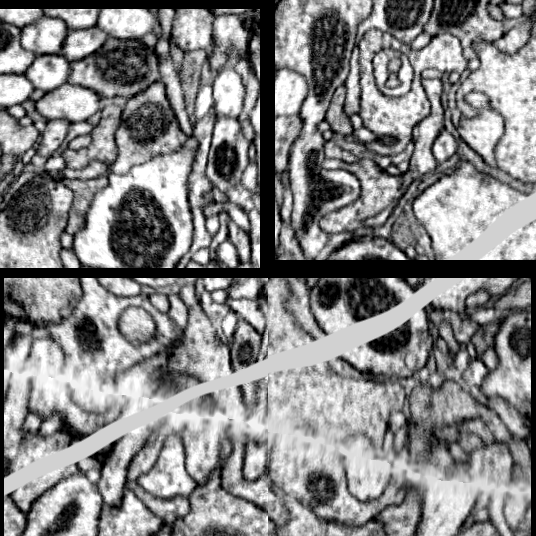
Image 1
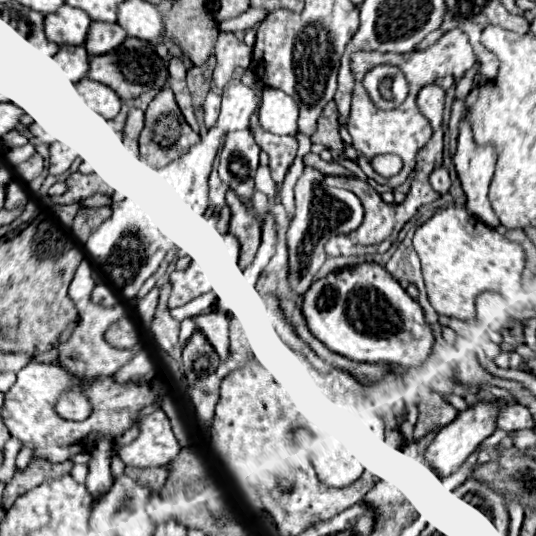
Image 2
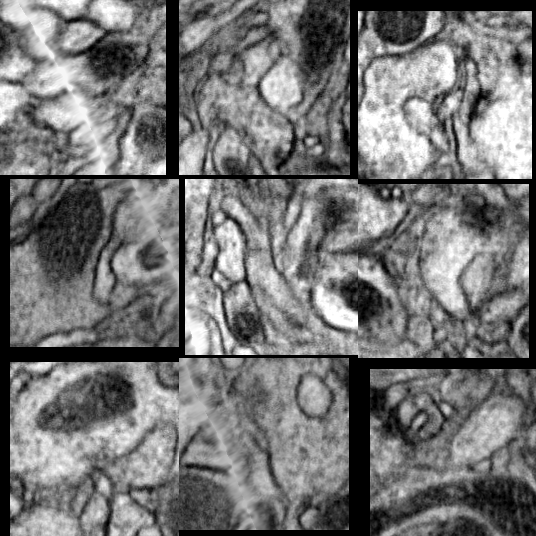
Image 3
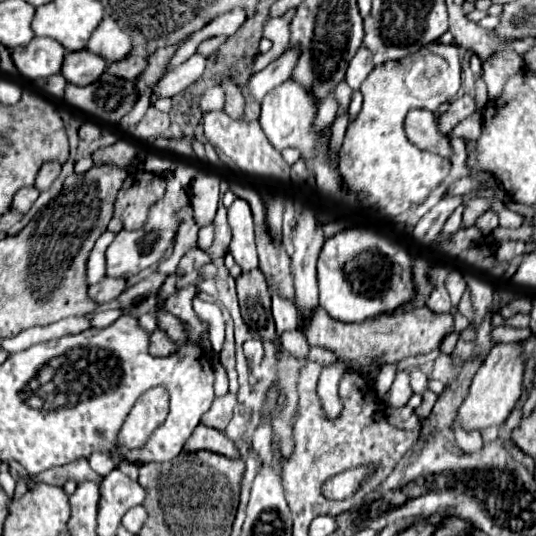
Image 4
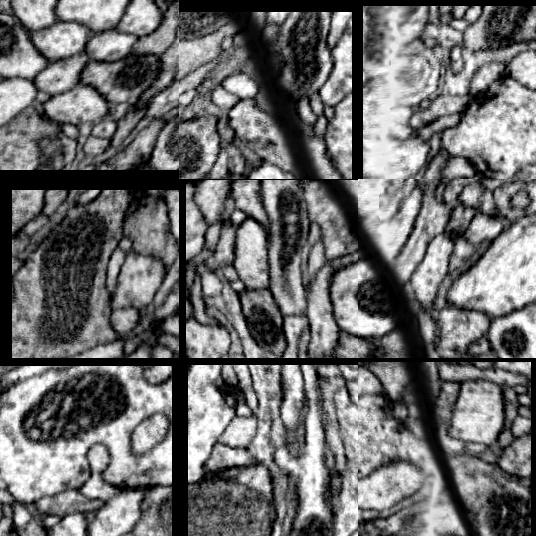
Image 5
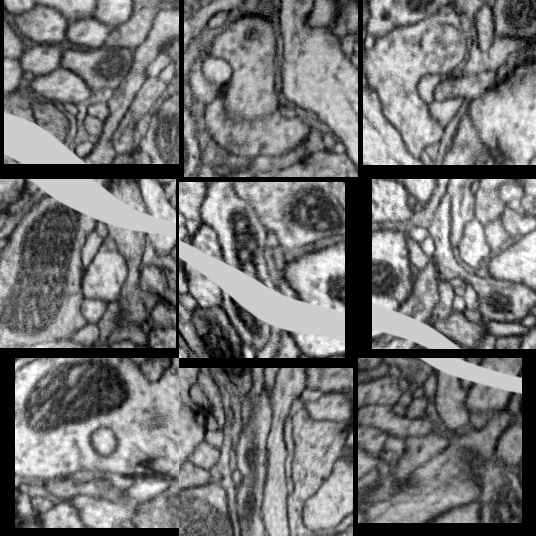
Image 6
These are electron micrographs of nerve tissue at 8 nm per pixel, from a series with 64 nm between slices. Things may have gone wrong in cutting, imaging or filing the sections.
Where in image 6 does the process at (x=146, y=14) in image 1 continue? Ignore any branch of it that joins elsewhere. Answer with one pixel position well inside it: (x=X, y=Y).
(x=116, y=5)

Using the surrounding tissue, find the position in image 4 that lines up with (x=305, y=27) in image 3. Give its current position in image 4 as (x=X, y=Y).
(x=306, y=53)

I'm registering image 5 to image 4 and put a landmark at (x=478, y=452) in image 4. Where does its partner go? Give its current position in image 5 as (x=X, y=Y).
(x=472, y=470)

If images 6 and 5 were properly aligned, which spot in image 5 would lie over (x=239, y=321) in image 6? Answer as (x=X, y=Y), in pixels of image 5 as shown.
(x=282, y=299)

